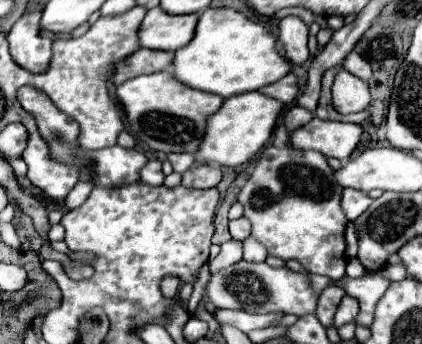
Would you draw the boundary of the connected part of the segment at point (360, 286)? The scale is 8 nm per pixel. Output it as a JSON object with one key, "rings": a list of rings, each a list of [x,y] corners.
{"rings":[[[372,272],[362,278],[344,276],[338,286],[342,290],[346,290],[348,296],[358,298],[360,310],[356,317],[356,323],[369,328],[374,320],[374,308],[378,304],[378,298],[386,292],[390,282],[386,278],[382,278],[378,272]]]}

